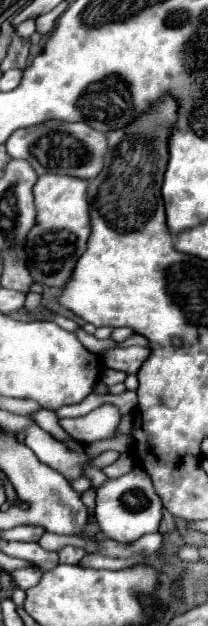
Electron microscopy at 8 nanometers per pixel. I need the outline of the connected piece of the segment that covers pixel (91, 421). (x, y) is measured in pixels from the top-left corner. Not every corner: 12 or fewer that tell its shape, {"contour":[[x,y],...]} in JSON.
{"contour":[[104,403],[84,417],[58,423],[80,443],[114,435],[116,405]]}

